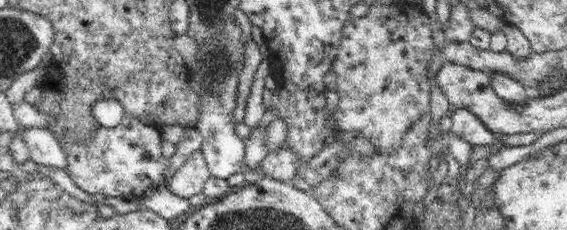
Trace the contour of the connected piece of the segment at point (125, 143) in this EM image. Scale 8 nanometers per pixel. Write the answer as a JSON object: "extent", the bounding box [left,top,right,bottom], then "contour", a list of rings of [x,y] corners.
{"extent":[61,115,169,197],"contour":[[[125,115],[117,127],[111,129],[100,126],[97,131],[93,131],[94,141],[91,144],[75,144],[75,139],[65,137],[66,143],[61,144],[67,156],[67,169],[77,187],[89,194],[102,193],[107,197],[141,197],[149,187],[163,187],[167,185],[167,169],[169,169],[169,159],[163,157],[162,132],[160,127]]]}

